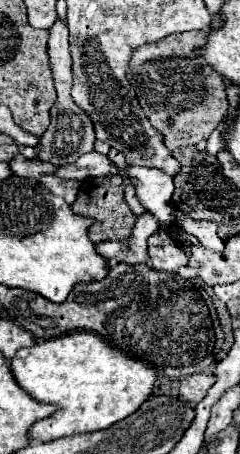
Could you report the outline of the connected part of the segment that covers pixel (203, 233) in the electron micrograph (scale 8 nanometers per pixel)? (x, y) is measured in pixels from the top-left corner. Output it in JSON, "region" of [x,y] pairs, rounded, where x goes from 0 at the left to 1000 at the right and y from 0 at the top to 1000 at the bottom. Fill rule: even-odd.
{"region":[[[775,476],[742,480],[742,493],[800,520],[825,524],[825,533],[842,533],[850,546],[892,551],[892,555],[925,555],[933,533],[908,524],[900,515],[900,493],[892,489],[850,489],[850,485],[800,485]]]}

